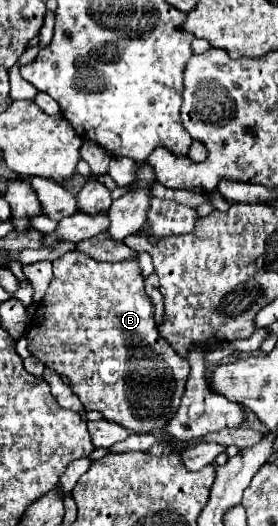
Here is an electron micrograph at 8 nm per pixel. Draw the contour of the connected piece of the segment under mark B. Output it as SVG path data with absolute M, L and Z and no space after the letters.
M81 251L65 253L53 261L53 279L33 315L27 333L29 351L57 375L69 379L73 393L87 411L101 411L107 421L115 421L133 433L163 429L179 407L189 375L189 363L161 339L153 321L153 303L145 293L139 257L125 261L100 262Z

